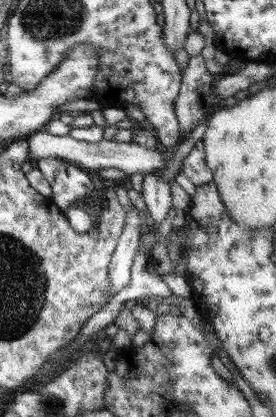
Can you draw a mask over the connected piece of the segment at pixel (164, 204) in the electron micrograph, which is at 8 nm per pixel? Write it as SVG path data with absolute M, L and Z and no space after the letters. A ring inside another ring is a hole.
M156 172L147 173L142 183L142 195L147 206L147 212L155 224L152 230L161 225L161 222L168 217L172 207L172 181L165 181L156 176Z

